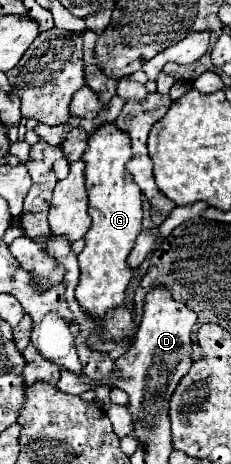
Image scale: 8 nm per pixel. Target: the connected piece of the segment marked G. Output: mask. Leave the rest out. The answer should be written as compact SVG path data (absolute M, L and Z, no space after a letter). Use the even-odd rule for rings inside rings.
M114 123L98 127L88 137L88 147L82 155L92 227L84 235L84 251L78 255L80 283L76 287L76 299L98 321L102 321L106 309L114 309L126 301L126 287L132 279L132 269L126 265L126 259L142 229L142 191L126 171L130 159L130 137Z

